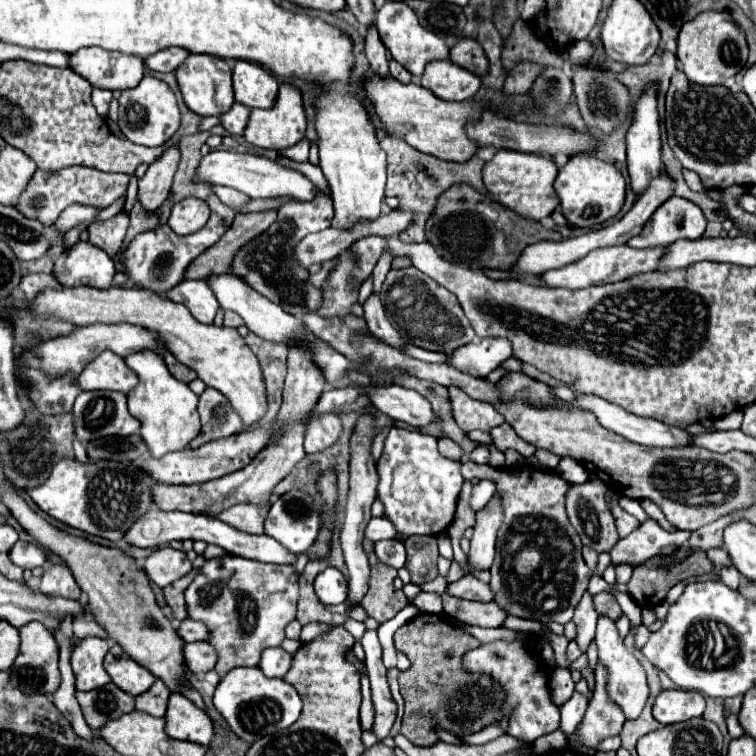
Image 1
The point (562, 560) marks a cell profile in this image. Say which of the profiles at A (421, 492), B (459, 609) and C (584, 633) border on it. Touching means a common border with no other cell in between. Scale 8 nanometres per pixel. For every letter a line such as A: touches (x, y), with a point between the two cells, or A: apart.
A: touches (460, 472)
B: touches (501, 607)
C: touches (575, 606)

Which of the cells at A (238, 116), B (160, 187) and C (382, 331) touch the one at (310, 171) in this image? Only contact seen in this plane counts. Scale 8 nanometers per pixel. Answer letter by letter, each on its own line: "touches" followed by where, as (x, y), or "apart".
A: apart
B: apart
C: apart

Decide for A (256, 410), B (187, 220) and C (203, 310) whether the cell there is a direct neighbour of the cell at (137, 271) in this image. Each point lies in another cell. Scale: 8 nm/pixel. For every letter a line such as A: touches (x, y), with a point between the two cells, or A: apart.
A: touches (148, 289)
B: touches (191, 232)
C: touches (173, 286)

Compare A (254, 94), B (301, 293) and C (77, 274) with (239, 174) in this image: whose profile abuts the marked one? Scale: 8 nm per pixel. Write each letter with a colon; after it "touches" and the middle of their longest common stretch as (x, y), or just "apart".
A: apart
B: touches (303, 200)
C: apart

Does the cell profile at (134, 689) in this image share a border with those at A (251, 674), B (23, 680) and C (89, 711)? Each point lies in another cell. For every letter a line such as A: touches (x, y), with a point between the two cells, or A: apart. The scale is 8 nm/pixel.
A: apart
B: apart
C: touches (122, 689)

